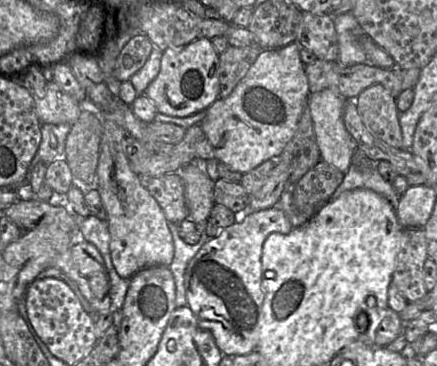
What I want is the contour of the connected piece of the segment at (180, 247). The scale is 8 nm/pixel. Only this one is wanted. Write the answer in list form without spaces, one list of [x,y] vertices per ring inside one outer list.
[[[168,222],[168,226],[174,244],[174,257],[169,266],[169,269],[174,276],[176,285],[175,302],[176,307],[183,307],[187,305],[186,290],[184,284],[184,277],[187,266],[209,238],[203,232],[201,239],[197,244],[189,245],[185,243],[183,238],[180,237],[178,224]]]

